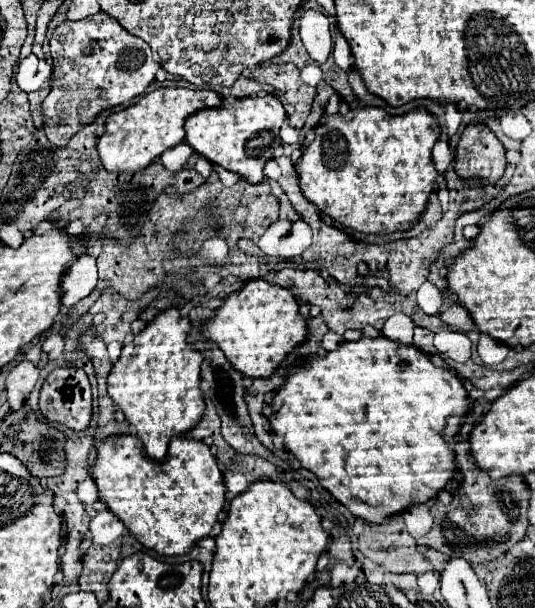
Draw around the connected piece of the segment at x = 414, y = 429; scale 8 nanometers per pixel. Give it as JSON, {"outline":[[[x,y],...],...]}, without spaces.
{"outline":[[[362,337],[356,343],[350,343],[350,341],[340,343],[340,347],[336,351],[328,353],[324,359],[314,357],[312,365],[306,363],[300,371],[288,375],[286,383],[274,397],[272,409],[274,409],[274,415],[270,417],[272,431],[284,439],[286,449],[292,451],[292,455],[302,463],[302,467],[312,471],[322,481],[322,487],[328,489],[332,493],[332,497],[338,499],[342,505],[346,505],[354,517],[360,517],[368,523],[382,523],[384,519],[410,509],[412,505],[428,503],[430,499],[436,499],[438,493],[448,485],[448,481],[454,479],[456,451],[452,445],[454,445],[454,437],[460,431],[460,425],[464,423],[464,415],[470,409],[470,401],[468,401],[468,393],[466,393],[462,381],[458,379],[458,375],[450,369],[436,367],[430,361],[430,357],[426,353],[422,353],[420,349],[416,349],[412,345],[402,345],[402,343],[390,341],[386,337],[376,337],[376,339]]]}

